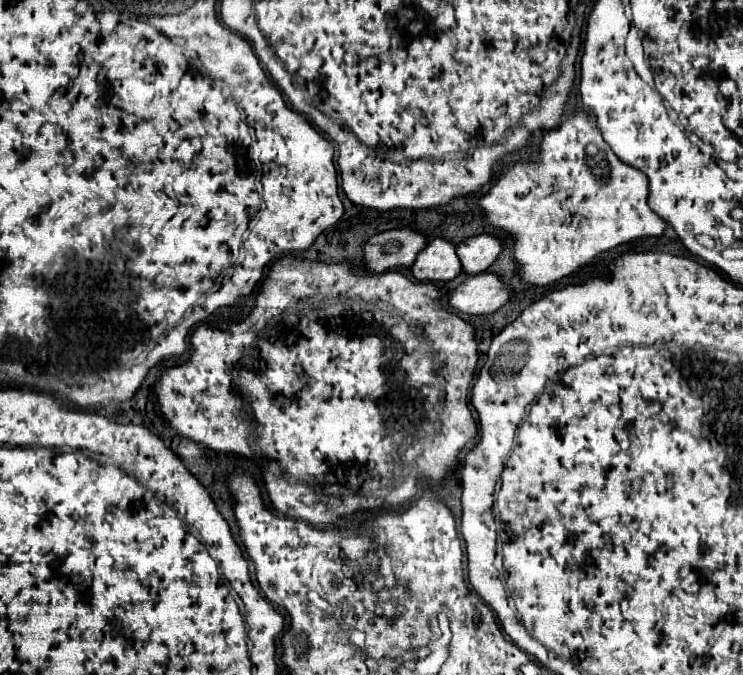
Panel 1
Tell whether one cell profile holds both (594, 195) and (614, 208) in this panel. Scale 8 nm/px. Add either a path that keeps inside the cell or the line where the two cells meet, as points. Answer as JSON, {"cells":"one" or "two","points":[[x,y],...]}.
{"cells":"one","points":[[603,204]]}

